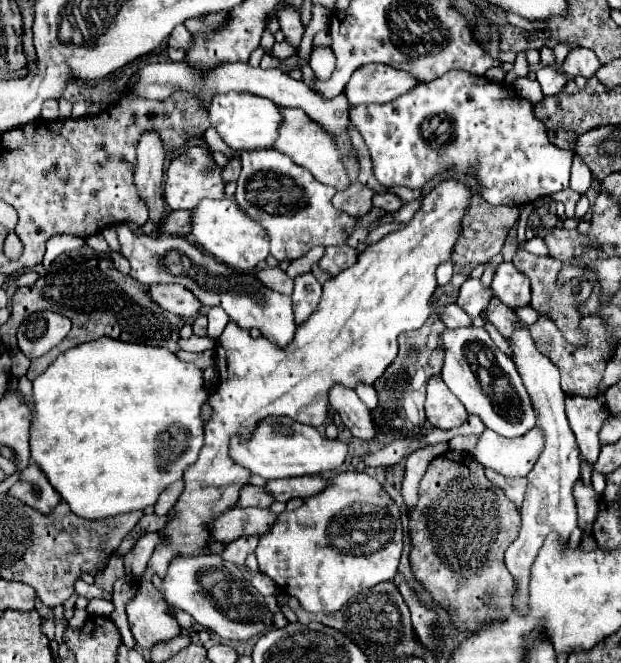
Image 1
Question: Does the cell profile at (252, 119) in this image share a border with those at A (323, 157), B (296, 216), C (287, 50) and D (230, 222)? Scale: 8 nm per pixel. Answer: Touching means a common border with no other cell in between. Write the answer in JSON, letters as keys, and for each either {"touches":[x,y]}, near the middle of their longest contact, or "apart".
{"A":{"touches":[279,127]},"B":{"touches":[255,150]},"C":"apart","D":"apart"}

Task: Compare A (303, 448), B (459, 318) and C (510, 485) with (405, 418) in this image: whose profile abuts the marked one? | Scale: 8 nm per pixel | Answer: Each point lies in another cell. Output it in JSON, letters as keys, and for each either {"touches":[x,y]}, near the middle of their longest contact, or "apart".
{"A":"apart","B":{"touches":[441,319]},"C":"apart"}

